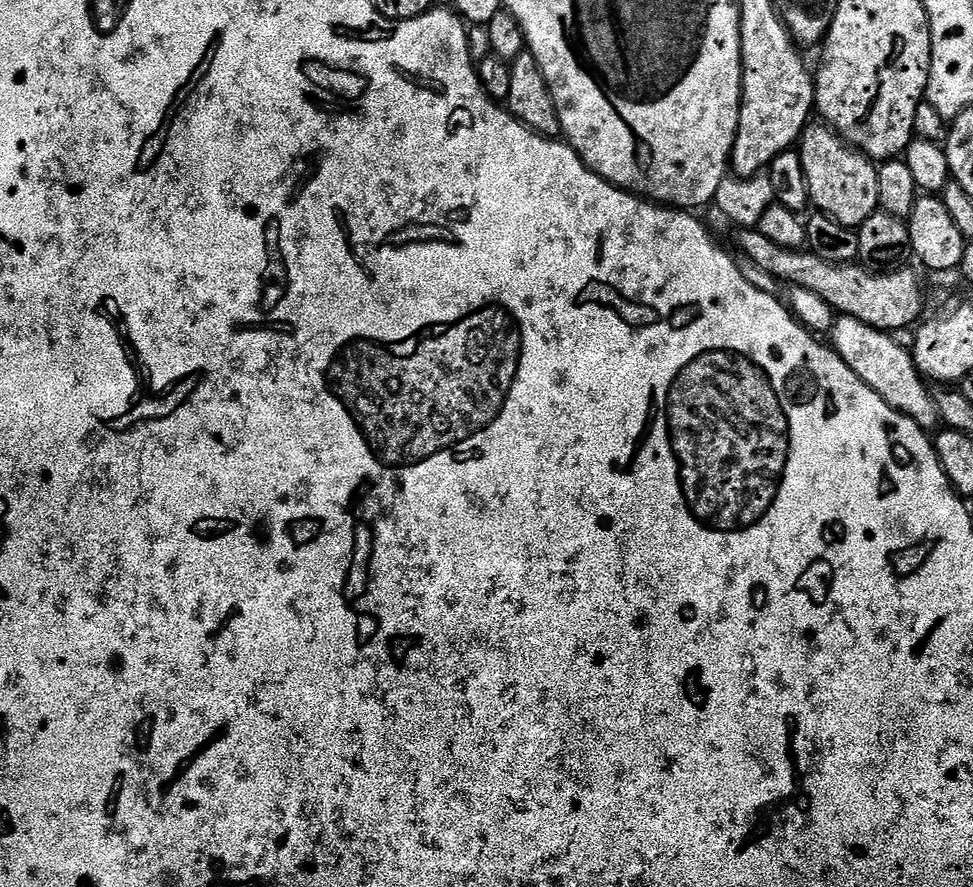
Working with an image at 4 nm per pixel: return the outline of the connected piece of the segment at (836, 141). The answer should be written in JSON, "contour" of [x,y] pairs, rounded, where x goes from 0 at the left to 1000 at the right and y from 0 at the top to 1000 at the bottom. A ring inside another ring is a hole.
{"contour":[[[843,138],[837,140],[827,143],[820,159],[834,233],[865,250],[865,255],[883,259],[890,246],[904,234],[902,188],[887,171],[872,163],[859,148]]]}

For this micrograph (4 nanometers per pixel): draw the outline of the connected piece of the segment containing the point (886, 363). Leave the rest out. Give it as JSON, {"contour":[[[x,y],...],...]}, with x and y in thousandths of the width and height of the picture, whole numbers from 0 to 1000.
{"contour":[[[862,355],[855,366],[853,386],[866,407],[869,408],[898,444],[902,444],[919,462],[934,469],[943,481],[958,485],[963,481],[962,454],[958,452],[957,439],[945,423],[936,422],[939,415],[937,398],[921,384],[920,378],[903,374],[898,368],[890,368],[890,363],[882,363],[880,359]]]}

